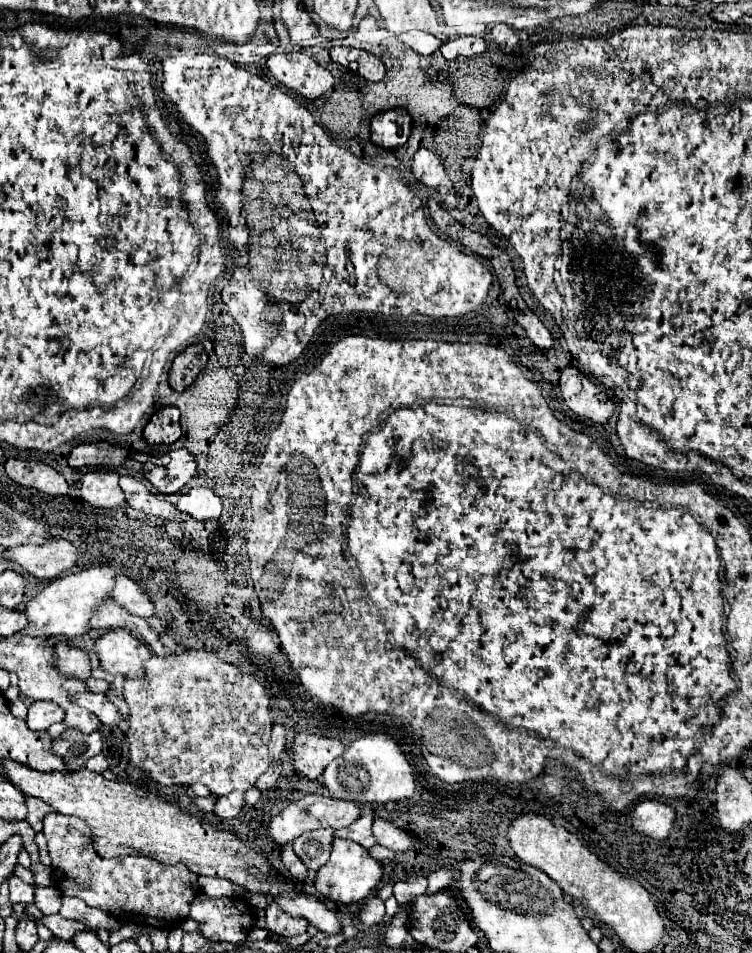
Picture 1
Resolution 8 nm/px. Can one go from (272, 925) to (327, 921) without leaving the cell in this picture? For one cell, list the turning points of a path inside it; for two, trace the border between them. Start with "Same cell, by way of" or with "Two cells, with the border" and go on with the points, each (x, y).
Two cells, with the border (273, 899), (276, 903), (280, 904), (280, 907), (288, 915), (304, 918), (308, 921), (309, 925)

